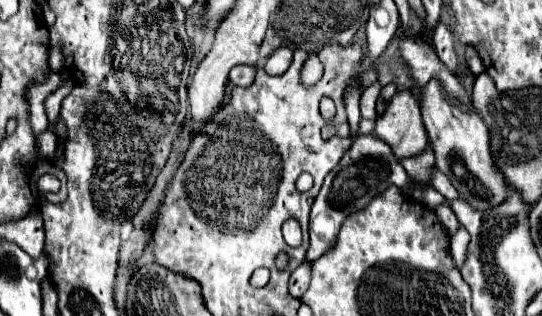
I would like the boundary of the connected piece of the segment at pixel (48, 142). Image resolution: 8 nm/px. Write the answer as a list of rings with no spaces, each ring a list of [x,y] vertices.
[[[44,131],[42,135],[38,135],[38,151],[42,151],[46,157],[54,157],[54,151],[56,151],[56,137],[54,133]]]

